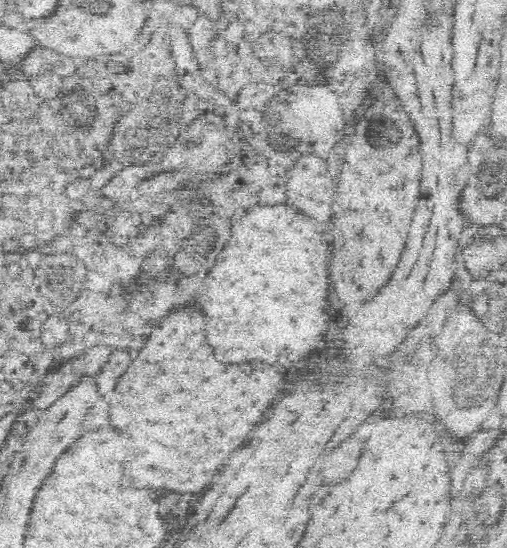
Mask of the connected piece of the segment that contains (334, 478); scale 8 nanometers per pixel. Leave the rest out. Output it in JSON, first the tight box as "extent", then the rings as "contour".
{"extent":[325,437,365,485],"contour":[[[349,437],[347,441],[343,441],[337,451],[333,451],[333,455],[327,457],[327,467],[325,467],[325,485],[335,485],[339,483],[345,475],[349,475],[349,471],[353,469],[353,465],[357,465],[357,457],[361,457],[361,449],[365,445],[365,437]]]}

